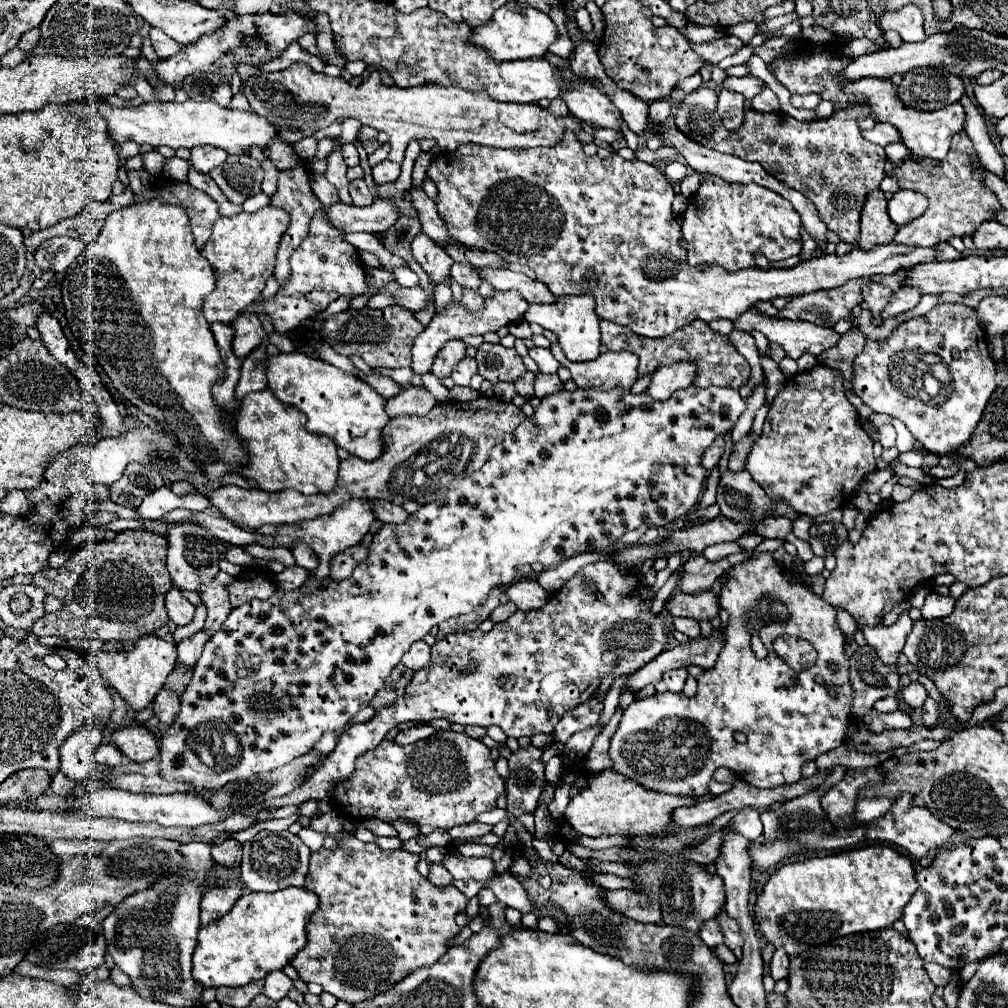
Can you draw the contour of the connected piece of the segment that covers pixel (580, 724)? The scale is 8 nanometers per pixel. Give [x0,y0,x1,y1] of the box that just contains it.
[552,698,604,744]

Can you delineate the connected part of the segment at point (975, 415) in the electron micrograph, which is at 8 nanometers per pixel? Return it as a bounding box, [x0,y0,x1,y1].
[853,304,996,456]

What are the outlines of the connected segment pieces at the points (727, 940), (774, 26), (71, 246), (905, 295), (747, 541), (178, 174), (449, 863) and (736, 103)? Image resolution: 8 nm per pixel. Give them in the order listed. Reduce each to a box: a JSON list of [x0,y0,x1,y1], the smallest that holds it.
[[716,908,744,960],[757,12,798,36],[36,236,86,272],[882,288,920,320],[736,534,763,550],[164,158,188,180],[442,852,494,882],[718,88,744,128]]

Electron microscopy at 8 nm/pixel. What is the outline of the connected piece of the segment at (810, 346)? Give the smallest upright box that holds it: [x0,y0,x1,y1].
[734,308,840,360]

